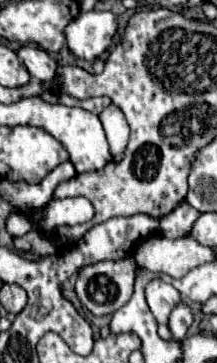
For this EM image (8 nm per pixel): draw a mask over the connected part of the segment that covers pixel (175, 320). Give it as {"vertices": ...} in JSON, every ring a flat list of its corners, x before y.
{"vertices":[[176,306,170,314,170,322,168,322,168,328,172,332,172,338,174,340,184,340,186,336,186,330,190,328,192,324,192,314,190,314,190,308,188,306]]}

